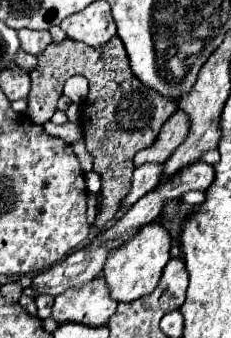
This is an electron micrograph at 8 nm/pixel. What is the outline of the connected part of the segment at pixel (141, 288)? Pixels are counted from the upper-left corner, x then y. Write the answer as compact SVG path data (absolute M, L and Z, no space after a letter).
M148 223L142 231L130 239L124 247L116 249L106 265L104 265L104 279L110 287L112 299L116 301L136 301L140 297L150 295L162 277L166 263L170 261L170 235L160 223Z

